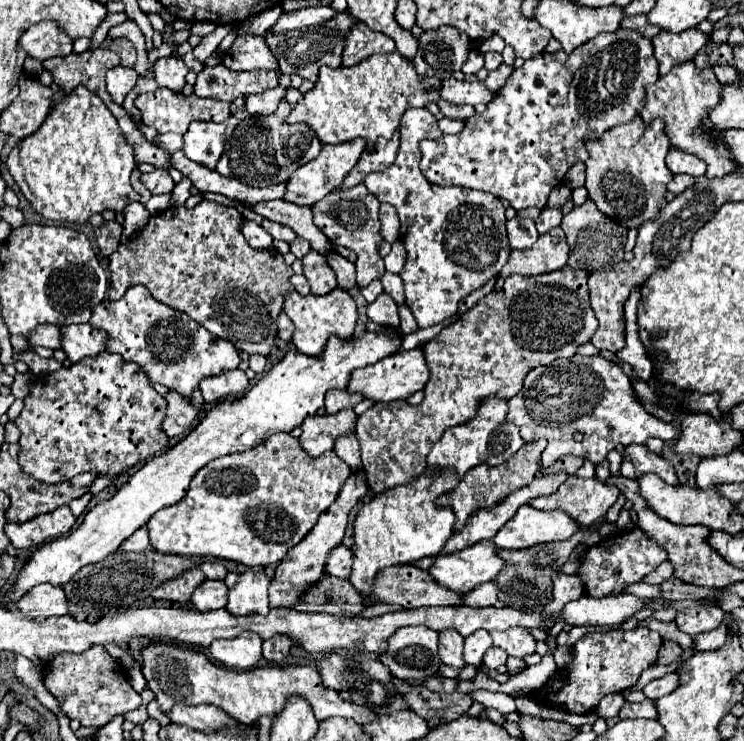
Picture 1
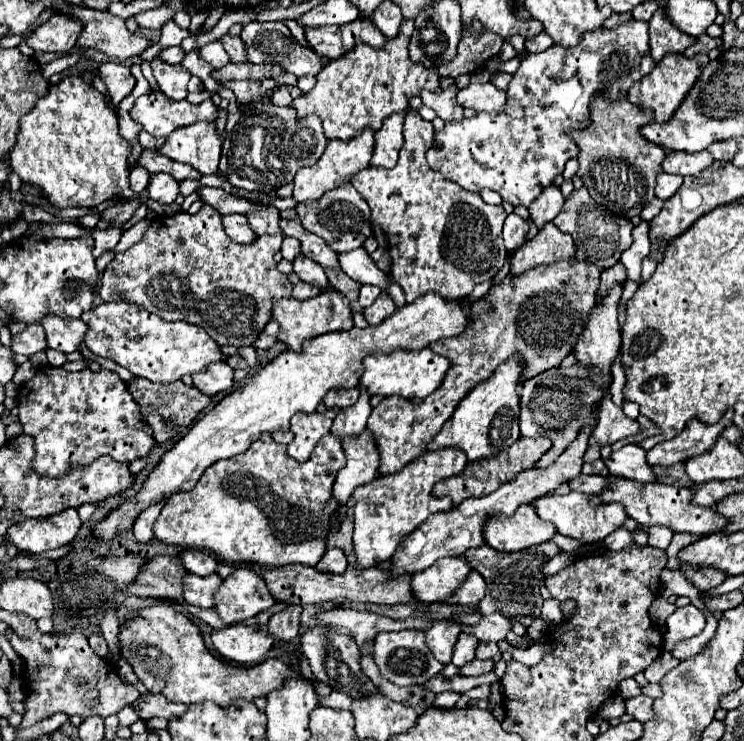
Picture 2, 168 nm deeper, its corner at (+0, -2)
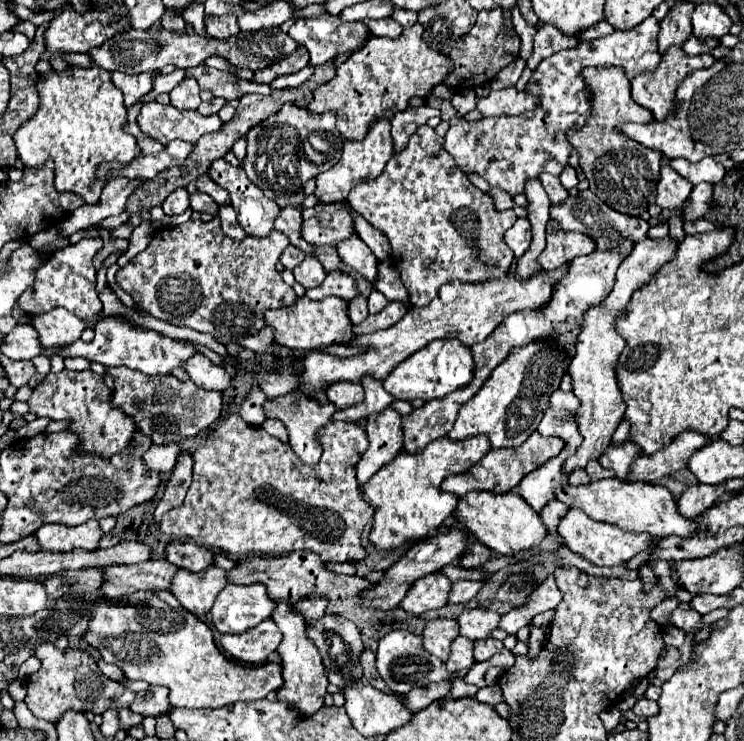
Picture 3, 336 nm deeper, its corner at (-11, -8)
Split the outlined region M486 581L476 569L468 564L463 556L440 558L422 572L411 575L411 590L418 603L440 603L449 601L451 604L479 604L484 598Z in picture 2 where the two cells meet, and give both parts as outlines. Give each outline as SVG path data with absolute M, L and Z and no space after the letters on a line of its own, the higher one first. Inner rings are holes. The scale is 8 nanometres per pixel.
M463 556L440 558L422 572L411 575L411 590L418 603L449 601L473 568Z
M472 569L468 577L460 586L456 587L456 591L449 598L451 604L479 604L484 598L486 590L486 581L476 569Z

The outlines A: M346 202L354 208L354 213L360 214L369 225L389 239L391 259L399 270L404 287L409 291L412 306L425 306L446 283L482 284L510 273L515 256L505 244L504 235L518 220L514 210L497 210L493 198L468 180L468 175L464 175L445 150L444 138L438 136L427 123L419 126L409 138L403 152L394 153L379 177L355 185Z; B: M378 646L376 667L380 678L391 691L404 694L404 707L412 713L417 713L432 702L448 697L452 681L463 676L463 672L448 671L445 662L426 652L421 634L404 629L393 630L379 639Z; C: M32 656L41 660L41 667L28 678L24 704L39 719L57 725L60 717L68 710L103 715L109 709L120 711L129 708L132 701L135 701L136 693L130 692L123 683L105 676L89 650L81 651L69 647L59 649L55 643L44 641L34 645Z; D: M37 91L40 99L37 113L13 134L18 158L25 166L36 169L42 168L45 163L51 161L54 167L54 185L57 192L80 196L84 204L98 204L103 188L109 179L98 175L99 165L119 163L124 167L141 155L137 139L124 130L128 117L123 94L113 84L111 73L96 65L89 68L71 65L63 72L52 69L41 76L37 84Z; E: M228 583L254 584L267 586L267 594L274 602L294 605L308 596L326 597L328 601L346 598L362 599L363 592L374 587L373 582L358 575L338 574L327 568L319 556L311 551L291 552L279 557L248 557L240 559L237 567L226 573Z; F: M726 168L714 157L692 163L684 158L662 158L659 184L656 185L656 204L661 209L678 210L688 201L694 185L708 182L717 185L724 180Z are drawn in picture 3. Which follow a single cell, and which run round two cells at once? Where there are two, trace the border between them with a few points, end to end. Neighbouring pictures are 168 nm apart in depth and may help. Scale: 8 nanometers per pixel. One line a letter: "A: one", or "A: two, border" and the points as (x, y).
A: one
B: two, border (451, 681), (442, 679), (428, 683), (422, 687), (415, 687), (404, 695)
C: one
D: one
E: one
F: two, border (670, 159), (669, 164), (684, 179), (694, 184)

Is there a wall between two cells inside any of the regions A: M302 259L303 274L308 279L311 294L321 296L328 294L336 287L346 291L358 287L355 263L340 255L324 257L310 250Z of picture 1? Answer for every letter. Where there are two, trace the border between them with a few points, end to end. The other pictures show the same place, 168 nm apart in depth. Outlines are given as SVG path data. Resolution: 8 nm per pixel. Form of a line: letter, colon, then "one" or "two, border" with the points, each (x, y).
A: two, border (327, 257), (327, 263), (335, 273), (338, 286)

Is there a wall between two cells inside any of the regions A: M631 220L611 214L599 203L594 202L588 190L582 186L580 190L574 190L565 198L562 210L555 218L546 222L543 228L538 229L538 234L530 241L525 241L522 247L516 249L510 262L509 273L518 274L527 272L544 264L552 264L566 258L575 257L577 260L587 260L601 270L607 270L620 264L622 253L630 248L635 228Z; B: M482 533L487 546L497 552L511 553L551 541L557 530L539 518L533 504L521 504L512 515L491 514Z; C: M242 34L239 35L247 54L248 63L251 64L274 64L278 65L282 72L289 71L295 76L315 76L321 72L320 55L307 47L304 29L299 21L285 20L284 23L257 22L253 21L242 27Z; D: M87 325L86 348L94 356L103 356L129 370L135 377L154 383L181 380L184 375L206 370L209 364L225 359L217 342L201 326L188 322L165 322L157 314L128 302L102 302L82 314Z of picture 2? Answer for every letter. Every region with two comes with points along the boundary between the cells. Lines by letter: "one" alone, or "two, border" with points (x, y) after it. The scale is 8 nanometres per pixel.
A: two, border (552, 221), (554, 225), (573, 239), (575, 256)
B: one
C: two, border (285, 23), (295, 40), (301, 46), (306, 47)
D: one

